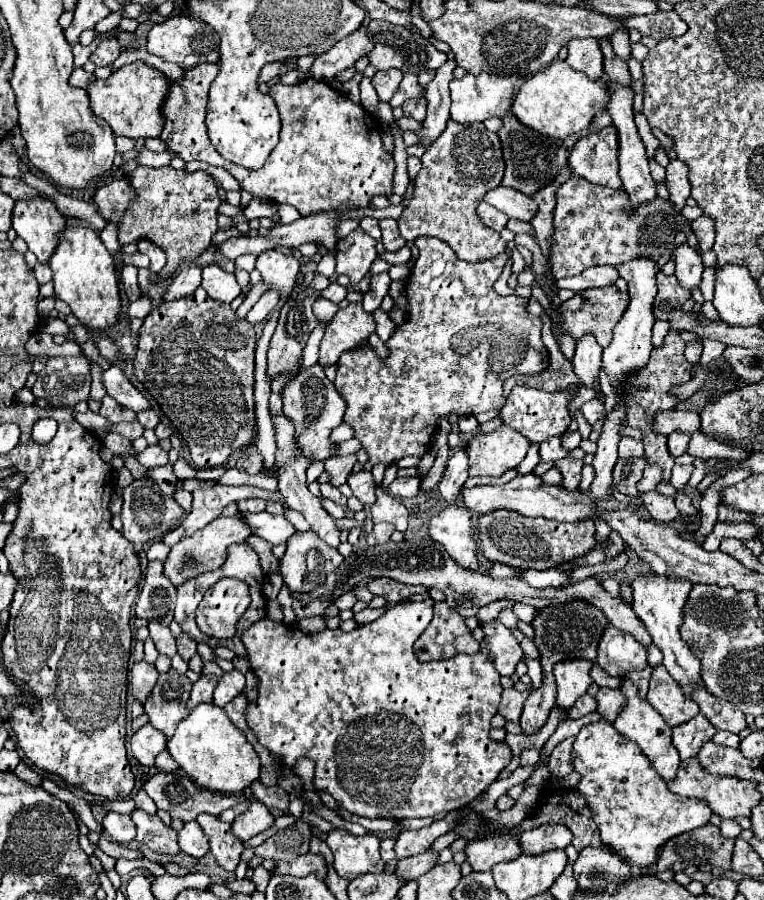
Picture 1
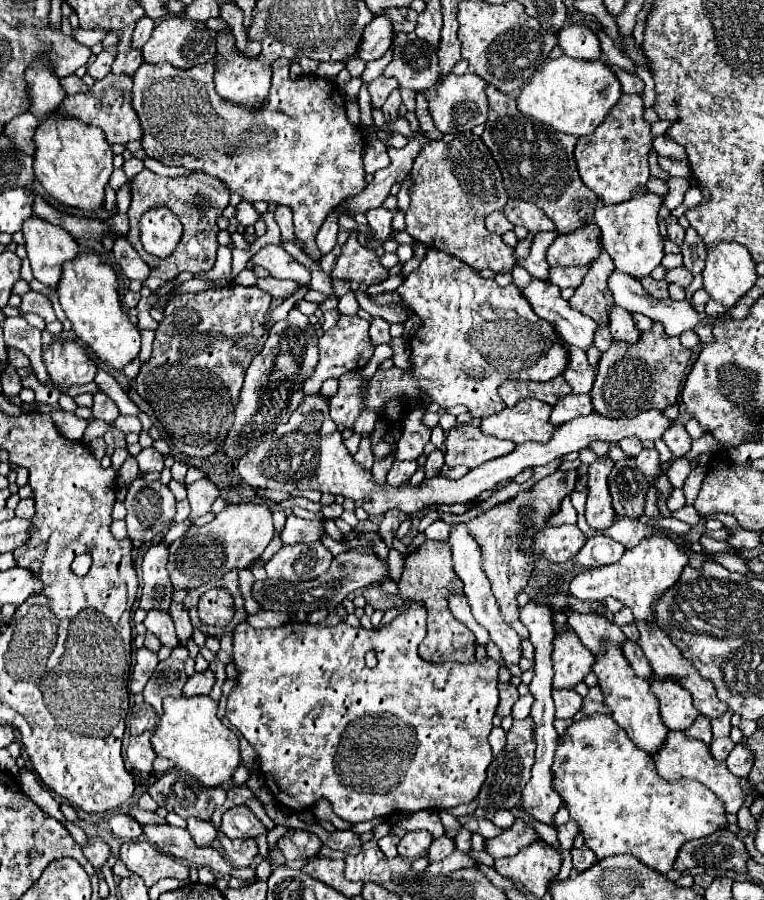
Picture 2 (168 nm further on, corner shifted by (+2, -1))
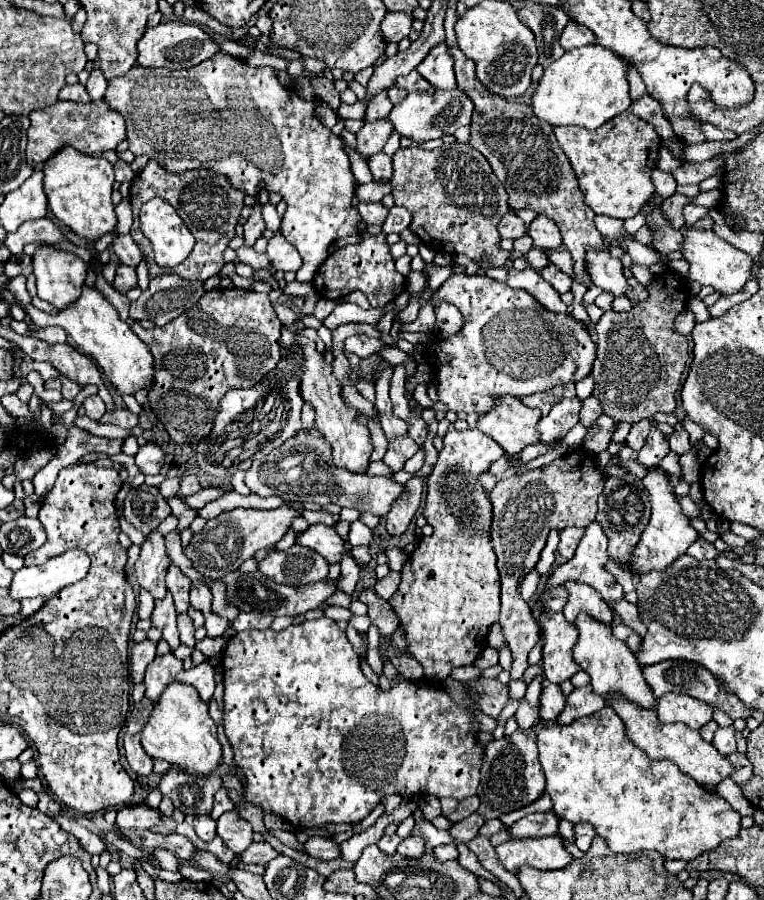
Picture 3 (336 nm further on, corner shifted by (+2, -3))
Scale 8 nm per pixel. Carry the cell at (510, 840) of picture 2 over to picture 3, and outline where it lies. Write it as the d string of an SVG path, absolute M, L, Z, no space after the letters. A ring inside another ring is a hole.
M535 813L525 815L517 823L509 827L509 839L531 839L531 837L549 837L559 829L557 815L551 813Z

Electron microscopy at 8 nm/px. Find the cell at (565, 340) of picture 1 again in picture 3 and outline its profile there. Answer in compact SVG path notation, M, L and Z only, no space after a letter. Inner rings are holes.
M591 375L583 377L581 381L575 383L575 387L577 387L577 397L589 397L593 391L593 377Z

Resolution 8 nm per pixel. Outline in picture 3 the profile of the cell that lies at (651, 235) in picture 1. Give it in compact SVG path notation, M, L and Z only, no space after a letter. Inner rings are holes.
M529 249L529 253L527 253L527 263L535 269L535 271L541 271L545 265L549 265L549 259L547 259L547 255L543 253L543 251L539 251L539 249Z

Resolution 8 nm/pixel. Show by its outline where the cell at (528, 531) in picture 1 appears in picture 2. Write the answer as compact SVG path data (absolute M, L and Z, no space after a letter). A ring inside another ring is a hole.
M545 525L545 529L535 539L533 553L553 563L565 563L571 557L575 557L583 545L585 535L577 525L561 525L561 527Z

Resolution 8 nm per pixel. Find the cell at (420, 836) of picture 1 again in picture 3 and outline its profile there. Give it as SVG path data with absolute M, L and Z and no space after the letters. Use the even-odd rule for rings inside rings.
M409 835L407 839L401 841L401 845L397 847L397 853L405 855L407 858L419 858L426 849L426 842L421 835Z

